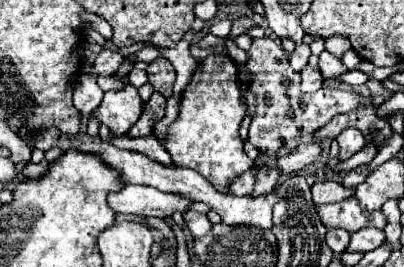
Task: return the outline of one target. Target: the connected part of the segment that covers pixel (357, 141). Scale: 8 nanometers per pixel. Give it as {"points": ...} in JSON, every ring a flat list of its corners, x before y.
{"points":[[343,129,339,133,337,141,339,141,339,157,341,157,341,161,349,159,353,153,357,153,357,151,361,151,365,147,365,139,363,139,359,129]]}

